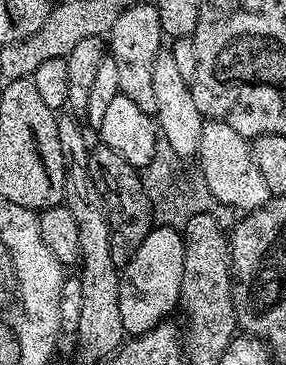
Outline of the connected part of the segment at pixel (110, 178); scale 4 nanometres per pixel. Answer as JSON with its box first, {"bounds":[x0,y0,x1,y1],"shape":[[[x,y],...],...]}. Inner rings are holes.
{"bounds":[89,142,153,266],"shape":[[[99,142],[96,143],[96,148],[94,145],[89,151],[89,174],[99,187],[99,193],[103,195],[111,235],[109,250],[113,254],[113,262],[116,266],[125,265],[133,258],[133,254],[137,254],[137,246],[145,242],[153,227],[151,203],[143,189],[140,169],[125,162],[125,158],[117,154],[117,150],[109,150],[109,146]]]}

